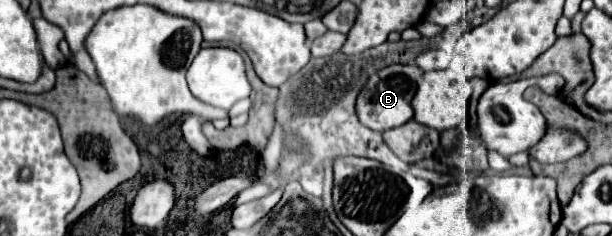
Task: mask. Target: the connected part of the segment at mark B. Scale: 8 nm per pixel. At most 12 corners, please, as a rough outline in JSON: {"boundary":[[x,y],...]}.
{"boundary":[[419,69],[377,71],[357,97],[359,121],[387,131],[413,119]]}

